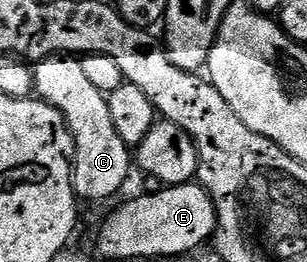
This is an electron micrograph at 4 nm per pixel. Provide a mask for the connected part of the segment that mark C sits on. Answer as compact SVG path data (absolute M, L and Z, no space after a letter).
M53 57L39 60L34 67L34 91L45 103L52 104L64 114L72 140L76 146L74 166L72 169L72 184L77 196L84 199L108 199L116 195L124 187L128 174L134 171L133 152L118 137L118 129L114 129L114 120L110 117L110 109L105 92L94 89L94 85L86 78L83 62L76 57Z

